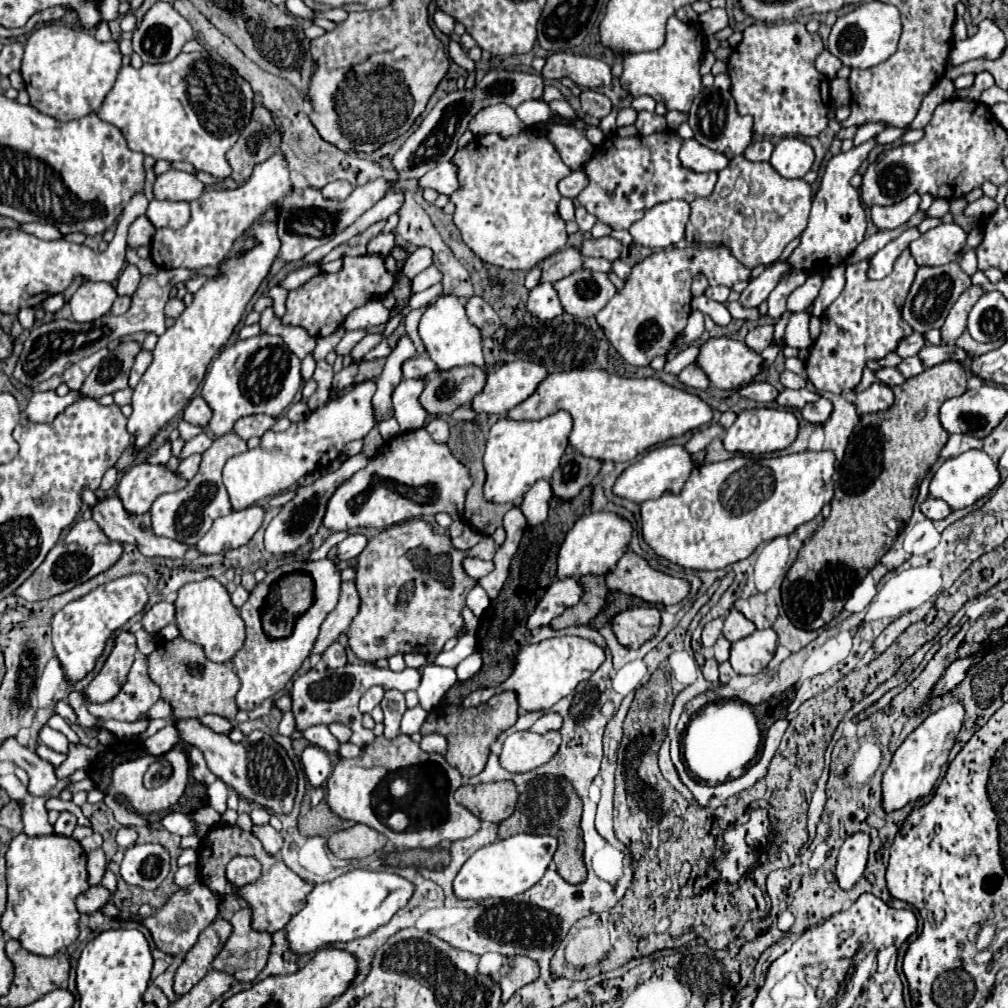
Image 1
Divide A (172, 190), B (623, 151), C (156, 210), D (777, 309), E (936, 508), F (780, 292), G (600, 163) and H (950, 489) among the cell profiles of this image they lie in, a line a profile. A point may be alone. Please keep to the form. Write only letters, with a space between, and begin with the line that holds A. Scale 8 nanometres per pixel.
A
B G
C
D F
E
H

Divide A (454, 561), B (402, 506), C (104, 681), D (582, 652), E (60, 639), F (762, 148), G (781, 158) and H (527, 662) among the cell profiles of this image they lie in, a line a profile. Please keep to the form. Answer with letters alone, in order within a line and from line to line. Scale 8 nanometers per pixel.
A
B
C
D H
E
F
G

